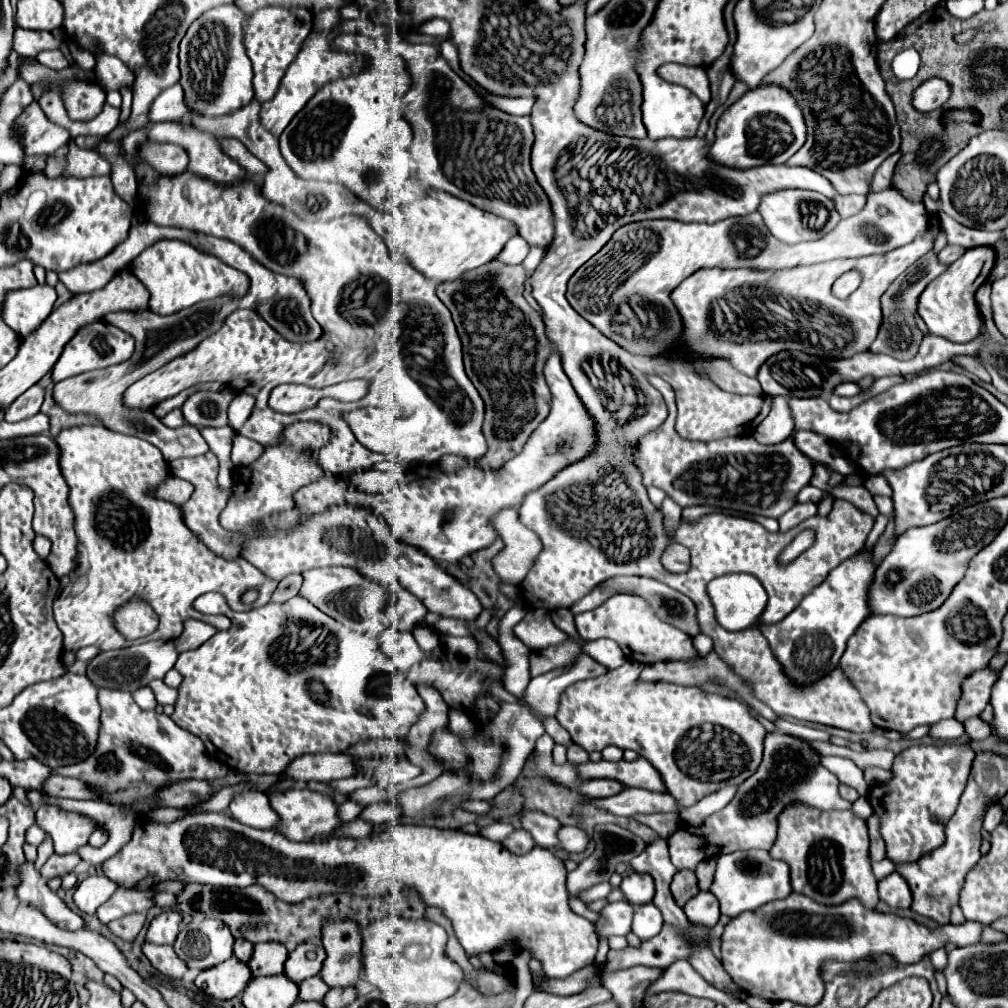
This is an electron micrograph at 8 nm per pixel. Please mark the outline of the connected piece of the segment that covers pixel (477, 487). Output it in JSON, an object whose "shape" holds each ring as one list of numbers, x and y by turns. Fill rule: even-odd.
{"shape":[[554,351,548,361,546,361,546,367,544,367,544,375,546,375,546,383,552,391,552,409,550,409,550,415,544,419,544,423,540,423,540,427,530,435,530,439,526,441,524,449,520,451,520,455,512,457,508,463,504,463,500,469,496,471,482,471,482,469,476,469,476,467,462,467,454,473,446,473,446,471,434,471,432,465,428,467,420,467,420,491,414,491,416,495,410,495,410,509,408,505,404,507,402,503,398,503,398,497,396,497,396,503,394,503,394,497,390,493,364,493,358,495,360,491,352,489,348,485,346,479,342,477,322,477,318,481,314,481,312,485,306,485,302,487,296,495,294,495,294,501,296,501,296,509,288,511,288,513,280,513,280,515,274,515,274,517,268,517,266,519,266,525,270,527,282,527,282,529,288,529,290,525,296,525,300,521,300,515,302,513,320,513,324,511,326,507,330,505,338,505,338,503,356,503,356,505,364,505,364,507,372,507,376,513,380,513,380,517,384,517,396,539,398,541,404,541,404,543,410,543,414,547,420,547,422,551,426,551,426,555,432,555,434,559,438,559,440,563,458,563,462,557,466,555,472,555,484,547,490,547,494,543,494,539,498,537,498,531,492,523,492,519,504,511,504,509,510,509,510,507,518,507,522,505,524,497,536,489,540,489,544,483,548,483,558,471,582,461,584,457,592,455,594,449,596,449,596,441,598,441,598,431,596,431,596,421,592,419,590,411,584,407,582,399,578,397,578,393,574,391,572,383,568,381,566,373,562,371,562,363,560,363,560,355],[560,439,564,439,564,443,568,443,568,447,564,447,564,451,560,451]]}

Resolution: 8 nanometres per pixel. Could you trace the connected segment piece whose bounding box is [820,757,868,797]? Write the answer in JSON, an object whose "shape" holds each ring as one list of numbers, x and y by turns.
{"shape":[[822,757,820,763,826,769,830,769,840,779,840,783,854,787,862,797,868,793,868,783,864,781,862,769,858,769,850,759,846,759,846,757]]}

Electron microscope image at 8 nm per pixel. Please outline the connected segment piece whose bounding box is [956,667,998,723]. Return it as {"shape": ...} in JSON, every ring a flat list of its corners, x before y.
{"shape":[[988,667,982,671,976,671,962,683,962,699,956,709,956,719,966,721,968,717,980,715,990,701,990,689,992,683,998,679,996,673,992,673]]}

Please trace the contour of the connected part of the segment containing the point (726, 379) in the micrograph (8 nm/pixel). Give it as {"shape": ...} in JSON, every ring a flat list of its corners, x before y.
{"shape":[[704,361,700,363,710,379,722,387,722,391,736,393,736,395,762,395,760,383,752,377,740,375,728,361]]}

